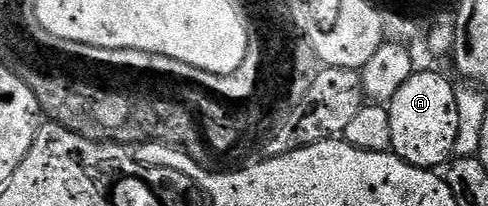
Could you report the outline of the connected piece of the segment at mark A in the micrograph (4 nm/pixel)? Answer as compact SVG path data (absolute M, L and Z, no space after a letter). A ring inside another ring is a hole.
M415 71L408 82L396 90L394 97L388 101L388 107L392 118L390 146L394 155L412 166L431 170L441 169L454 156L456 134L460 130L460 114L456 88L450 85L448 77L438 72Z

